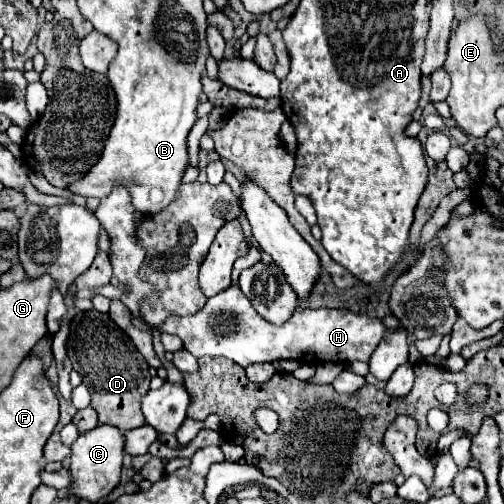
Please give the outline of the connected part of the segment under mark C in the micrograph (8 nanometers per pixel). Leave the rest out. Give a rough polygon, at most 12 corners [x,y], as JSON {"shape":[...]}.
{"shape":[[97,426],[71,446],[65,496],[97,502],[121,478],[123,432]]}

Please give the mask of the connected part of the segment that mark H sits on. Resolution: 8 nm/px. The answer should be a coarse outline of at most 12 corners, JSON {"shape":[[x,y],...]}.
{"shape":[[239,286],[169,316],[195,356],[369,362],[385,334],[345,308],[263,320]]}

